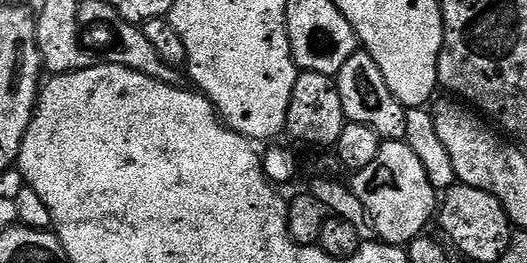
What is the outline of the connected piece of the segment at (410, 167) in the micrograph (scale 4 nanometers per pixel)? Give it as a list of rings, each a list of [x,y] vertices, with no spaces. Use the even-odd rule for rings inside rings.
[[[386,141],[377,158],[363,169],[356,170],[350,180],[351,189],[364,204],[374,223],[376,236],[384,244],[408,246],[420,236],[438,208],[437,191],[429,183],[425,167],[418,161],[413,149],[405,141]]]

